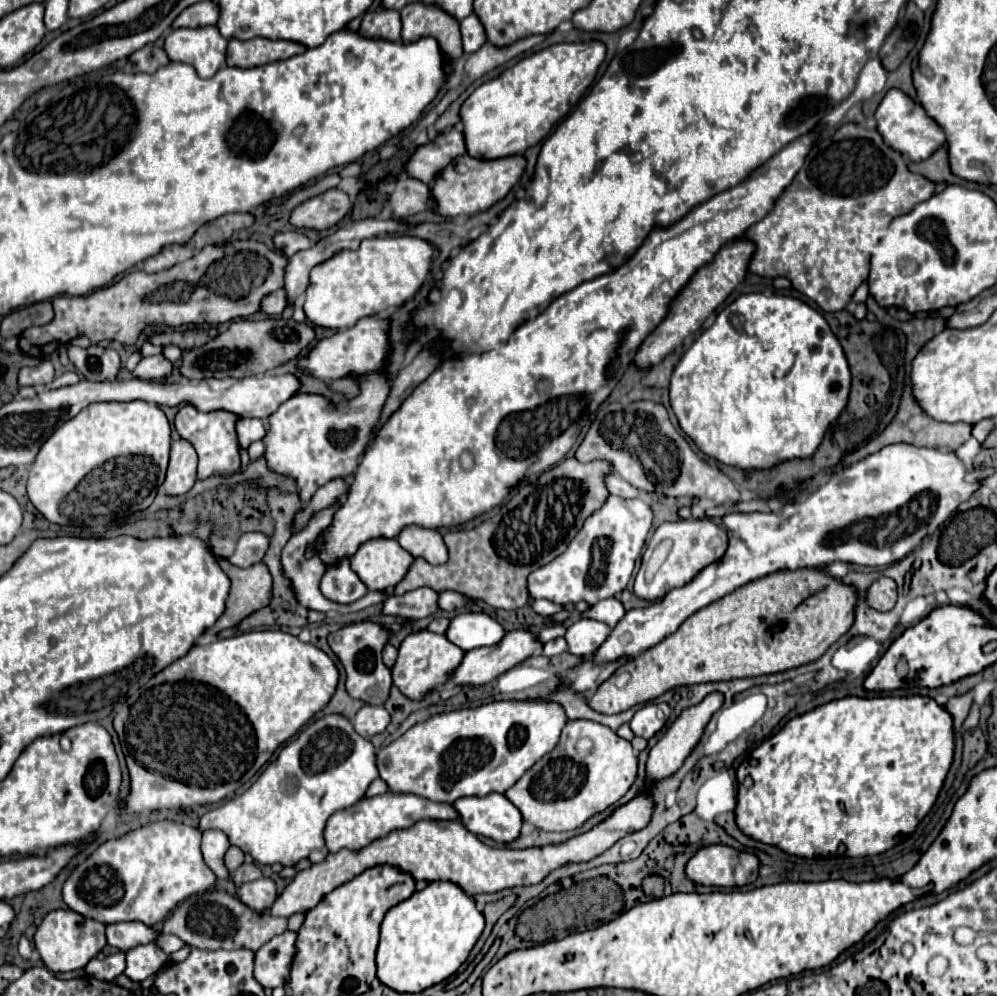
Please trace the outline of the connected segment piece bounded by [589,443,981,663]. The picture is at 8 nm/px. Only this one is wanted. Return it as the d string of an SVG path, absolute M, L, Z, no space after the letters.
M907 443L887 445L881 451L865 457L859 463L839 469L823 487L815 493L807 493L795 503L787 503L781 513L727 513L723 525L729 533L729 549L723 559L707 565L691 585L671 589L661 601L655 601L643 609L631 609L611 631L607 641L589 657L593 663L611 663L621 657L633 659L635 655L647 651L649 647L663 641L667 635L675 633L681 623L691 617L695 611L707 607L709 603L733 593L735 589L771 575L783 569L803 569L829 565L833 561L883 567L895 561L901 561L905 555L921 547L949 515L953 515L959 503L971 499L971 493L979 489L981 481L967 481L971 469L955 455L951 449L933 449L933 447L915 447Z

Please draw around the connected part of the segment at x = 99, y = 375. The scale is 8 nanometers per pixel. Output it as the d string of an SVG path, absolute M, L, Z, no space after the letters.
M91 345L89 349L67 347L67 355L87 381L115 381L121 371L121 357L115 349Z

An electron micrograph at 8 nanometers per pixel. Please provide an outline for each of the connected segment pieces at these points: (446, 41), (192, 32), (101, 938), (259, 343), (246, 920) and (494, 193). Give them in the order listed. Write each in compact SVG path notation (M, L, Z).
M409 3L401 9L403 41L415 41L419 37L431 35L439 41L445 57L453 63L463 55L463 41L459 33L459 21L443 11L439 5Z
M179 27L165 37L163 49L171 61L189 63L197 69L199 77L207 79L225 63L227 39L217 27Z
M71 909L67 911L51 911L43 923L37 927L37 933L33 937L35 947L45 963L45 967L53 973L67 973L75 969L83 969L105 945L105 925L93 919L87 919Z
M265 319L265 321L233 321L227 333L221 333L217 339L209 341L203 347L197 347L193 351L183 353L181 361L181 373L189 379L223 379L223 377L249 377L249 375L263 375L265 371L279 369L281 365L297 359L315 339L315 329L309 323L297 323L295 319Z
M209 889L181 901L171 915L163 921L161 931L167 935L177 935L189 947L197 949L251 949L257 953L271 937L283 933L287 929L287 919L273 917L267 913L255 913L247 905L241 903L237 895L229 895L221 889Z
M461 155L453 159L437 177L437 181L431 185L431 193L437 201L437 213L445 217L457 217L489 209L513 189L513 185L521 179L525 171L525 165L527 161L523 155L511 155L499 159L475 159L471 155Z

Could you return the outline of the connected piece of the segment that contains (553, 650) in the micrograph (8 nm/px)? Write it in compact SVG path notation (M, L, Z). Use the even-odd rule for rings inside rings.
M557 637L557 639L549 641L549 643L545 643L545 647L543 647L543 655L547 655L547 657L561 655L563 651L567 651L567 641L563 637Z

